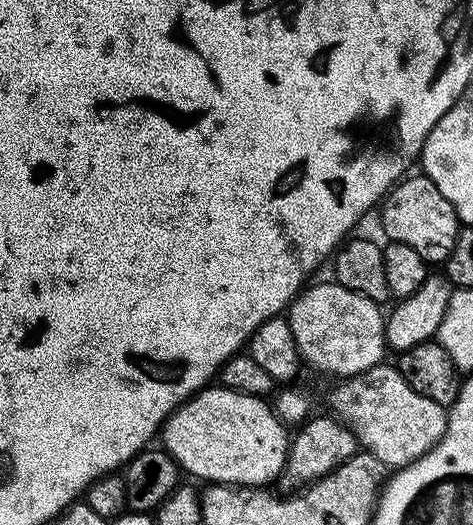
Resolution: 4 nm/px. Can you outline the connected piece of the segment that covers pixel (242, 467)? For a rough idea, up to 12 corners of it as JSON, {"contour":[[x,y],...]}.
{"contour":[[192,394],[162,426],[185,474],[268,487],[290,433],[265,398]]}

